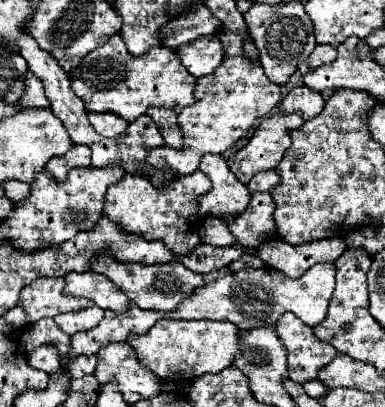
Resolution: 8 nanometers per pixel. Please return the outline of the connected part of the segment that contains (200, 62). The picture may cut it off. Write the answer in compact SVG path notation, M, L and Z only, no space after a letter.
M218 35L200 37L184 47L178 47L178 51L184 67L196 77L214 73L216 67L220 67L224 61L224 45L220 43Z

